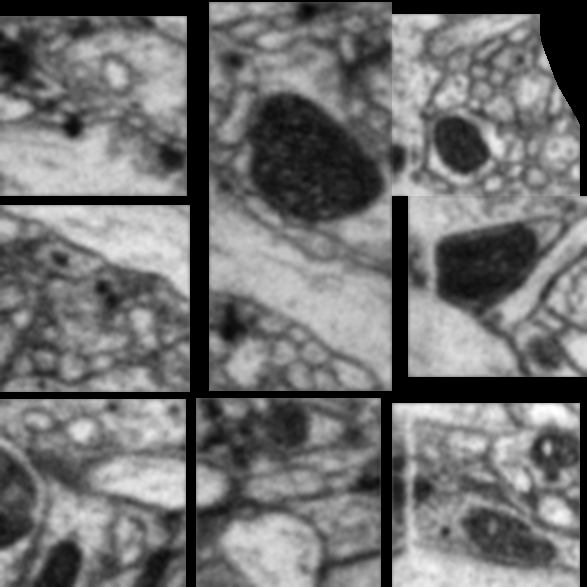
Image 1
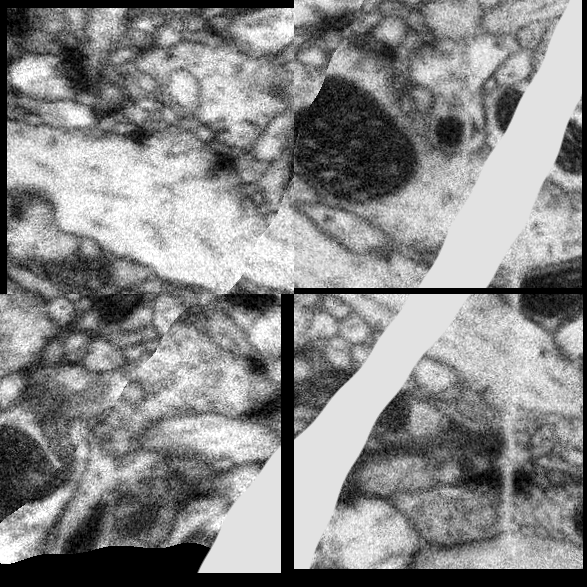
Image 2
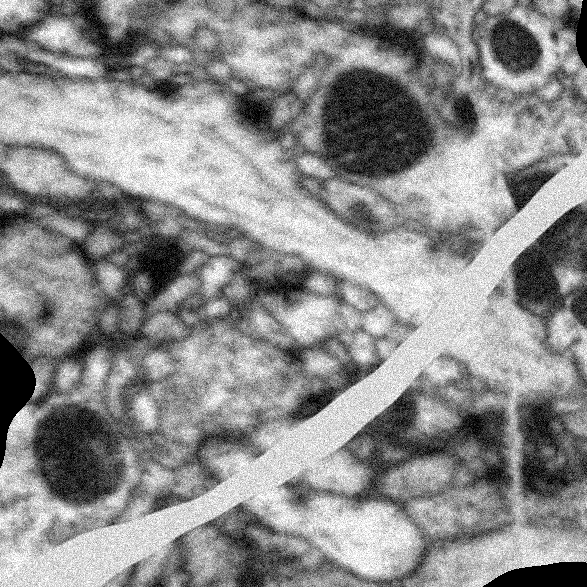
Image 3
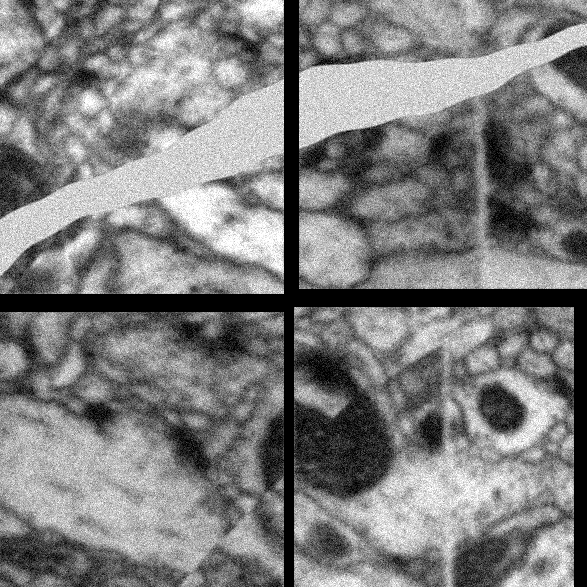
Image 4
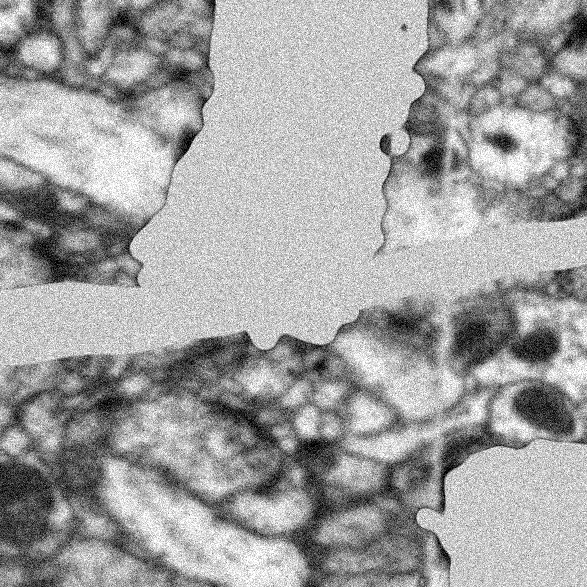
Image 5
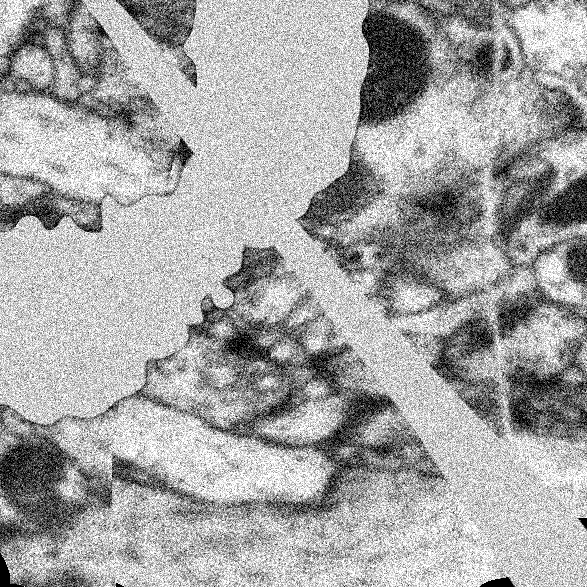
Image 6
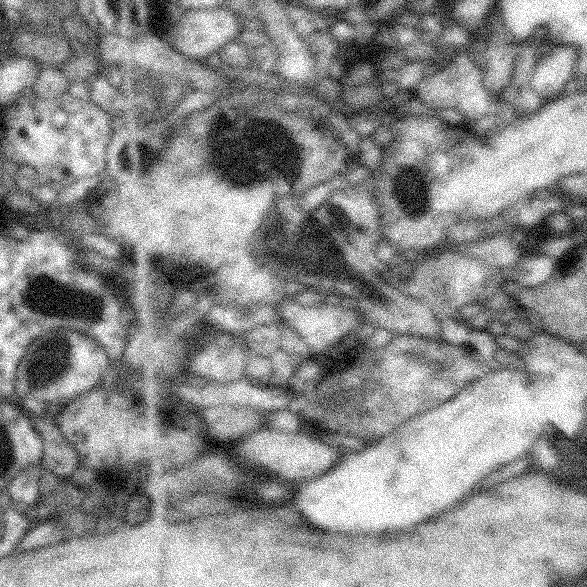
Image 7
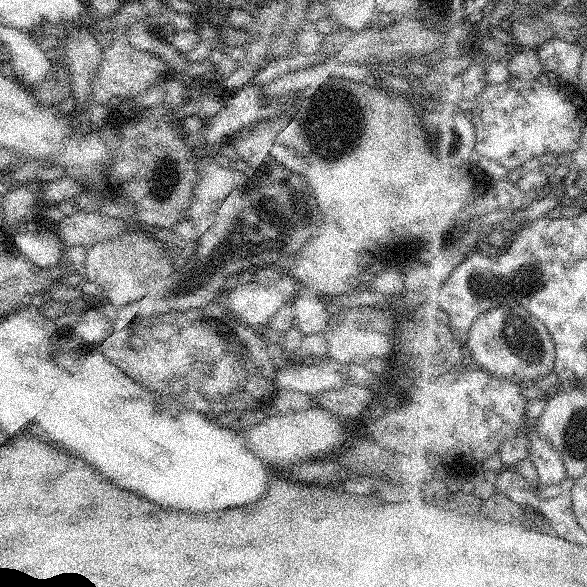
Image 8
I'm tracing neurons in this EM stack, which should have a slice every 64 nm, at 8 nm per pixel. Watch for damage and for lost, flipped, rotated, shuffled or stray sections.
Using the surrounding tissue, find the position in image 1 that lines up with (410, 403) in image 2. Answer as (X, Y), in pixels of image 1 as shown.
(311, 413)

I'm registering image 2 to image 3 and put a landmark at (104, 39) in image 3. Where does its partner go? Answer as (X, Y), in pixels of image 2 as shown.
(85, 85)

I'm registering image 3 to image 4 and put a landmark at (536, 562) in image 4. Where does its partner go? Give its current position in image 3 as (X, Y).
(582, 235)

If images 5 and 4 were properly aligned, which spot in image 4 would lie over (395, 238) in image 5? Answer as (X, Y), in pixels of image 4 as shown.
(402, 525)

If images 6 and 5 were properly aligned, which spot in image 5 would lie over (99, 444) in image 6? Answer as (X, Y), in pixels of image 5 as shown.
(88, 473)

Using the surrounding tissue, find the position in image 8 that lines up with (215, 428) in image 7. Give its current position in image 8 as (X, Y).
(358, 409)

